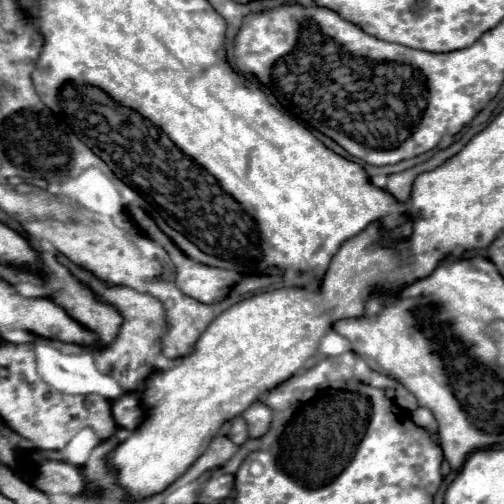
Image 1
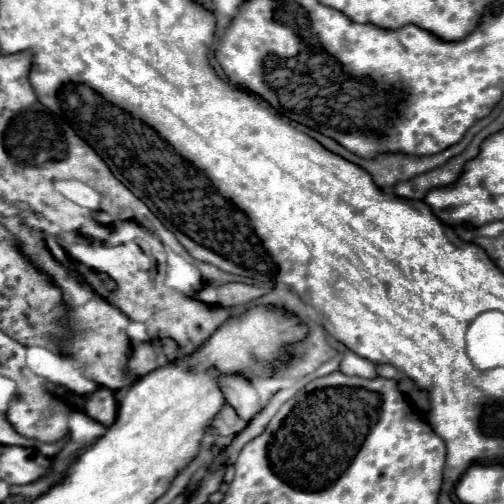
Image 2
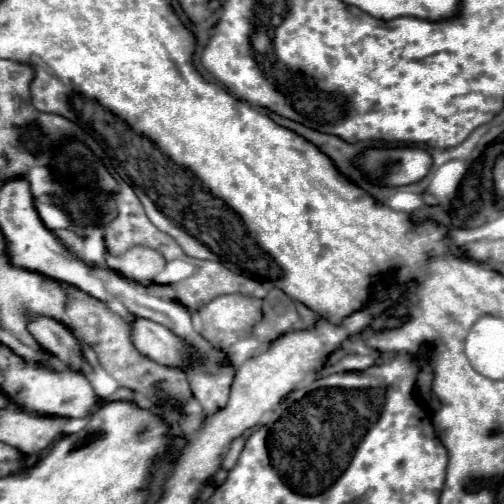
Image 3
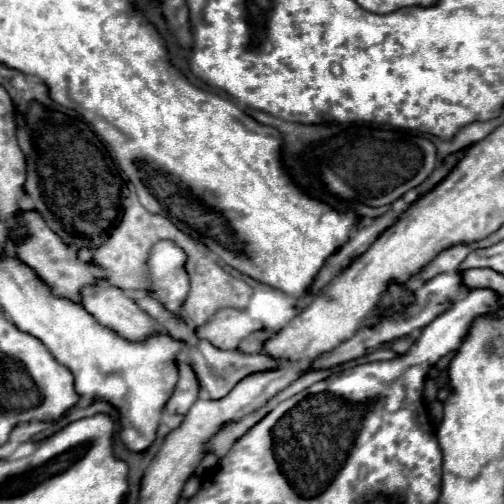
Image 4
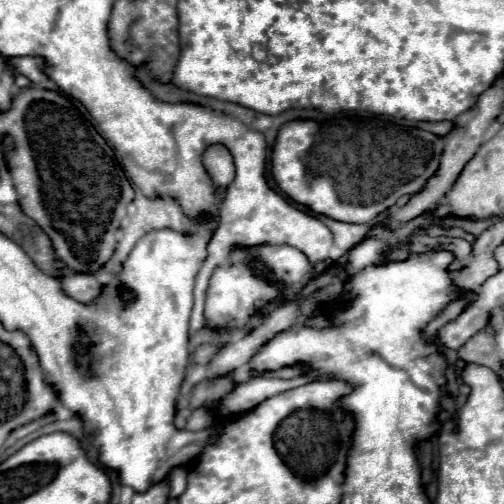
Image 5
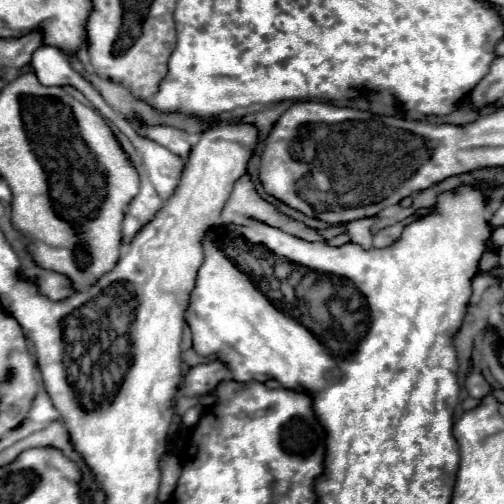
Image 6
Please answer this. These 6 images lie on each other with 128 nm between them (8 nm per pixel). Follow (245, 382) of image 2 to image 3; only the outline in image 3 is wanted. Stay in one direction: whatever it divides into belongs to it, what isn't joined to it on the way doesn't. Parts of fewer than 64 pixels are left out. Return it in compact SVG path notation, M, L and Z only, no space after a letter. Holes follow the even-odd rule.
M134 316L134 320L130 322L130 340L142 356L160 364L172 364L182 368L180 338L172 336L172 332L168 332L168 328L164 328L162 324Z

